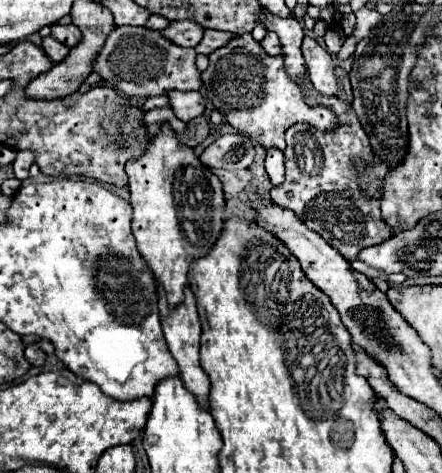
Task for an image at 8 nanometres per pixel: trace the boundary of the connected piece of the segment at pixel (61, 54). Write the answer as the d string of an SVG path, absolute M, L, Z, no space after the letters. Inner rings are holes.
M51 35L45 37L45 39L41 41L41 45L43 45L43 51L45 51L45 53L51 57L51 61L55 61L55 63L63 61L63 59L69 55L69 47L63 45L63 43L59 43L59 41L53 39Z

